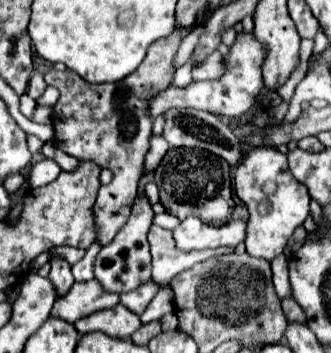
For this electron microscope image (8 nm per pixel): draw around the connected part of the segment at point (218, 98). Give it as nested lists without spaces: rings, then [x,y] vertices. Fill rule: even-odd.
[[[238,32],[236,42],[230,46],[228,56],[224,56],[226,72],[220,78],[190,82],[186,88],[172,86],[168,90],[162,90],[150,100],[150,114],[160,116],[168,108],[200,108],[200,110],[206,110],[218,116],[240,118],[252,106],[256,106],[260,98],[260,90],[264,88],[264,82],[262,82],[264,56],[266,56],[266,48],[262,46],[262,42],[254,38],[252,32]]]

